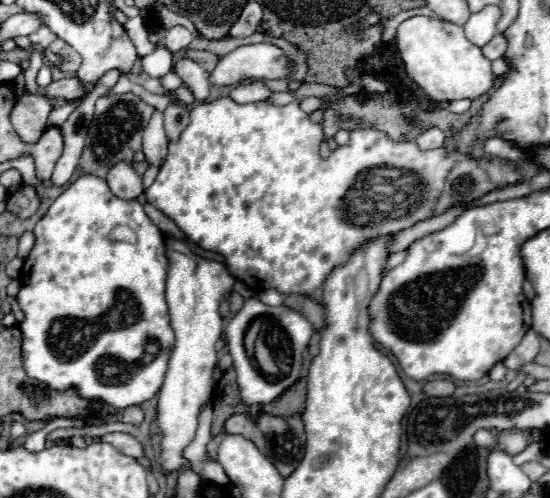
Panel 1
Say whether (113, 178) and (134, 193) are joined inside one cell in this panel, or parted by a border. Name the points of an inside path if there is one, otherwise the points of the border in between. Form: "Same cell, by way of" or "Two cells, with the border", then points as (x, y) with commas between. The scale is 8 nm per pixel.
Same cell, by way of (126, 180)

